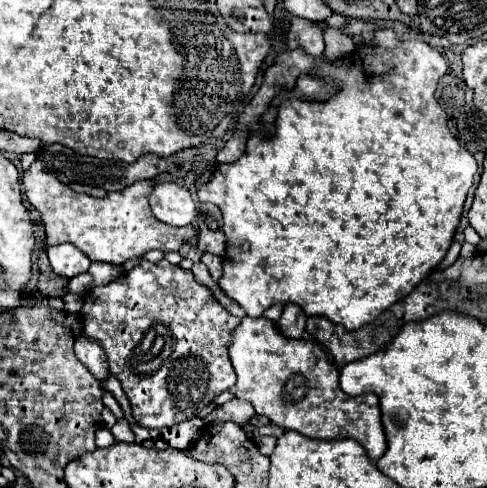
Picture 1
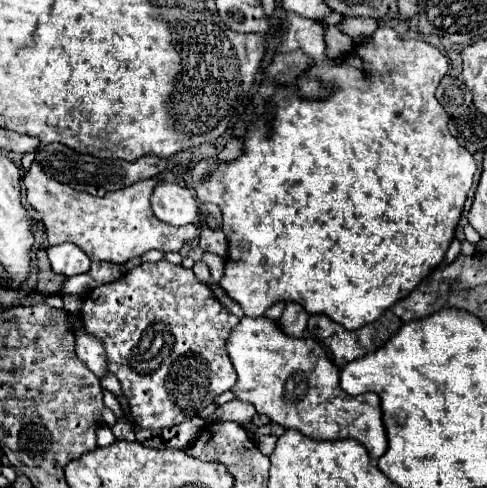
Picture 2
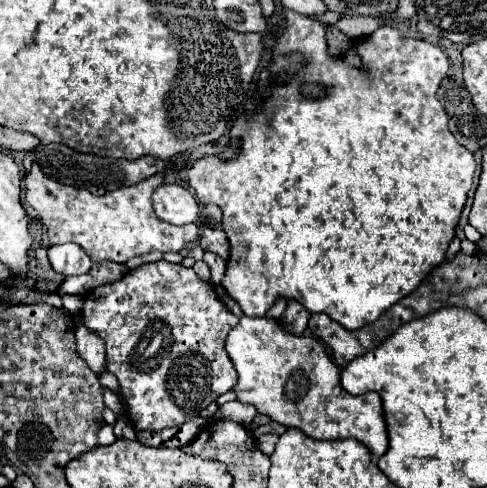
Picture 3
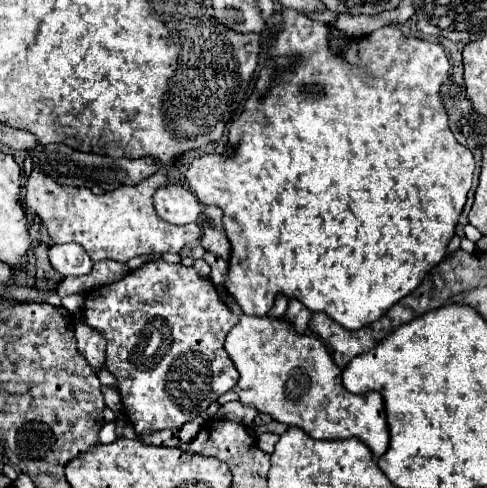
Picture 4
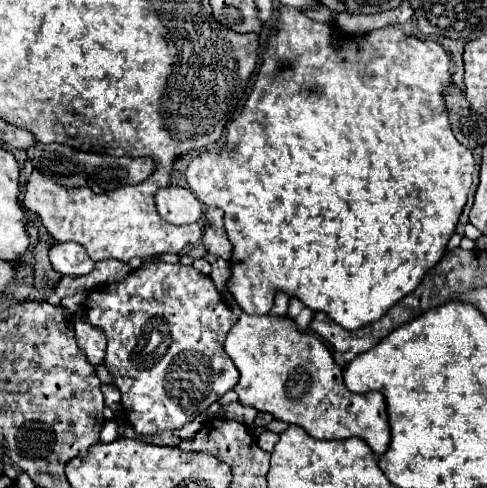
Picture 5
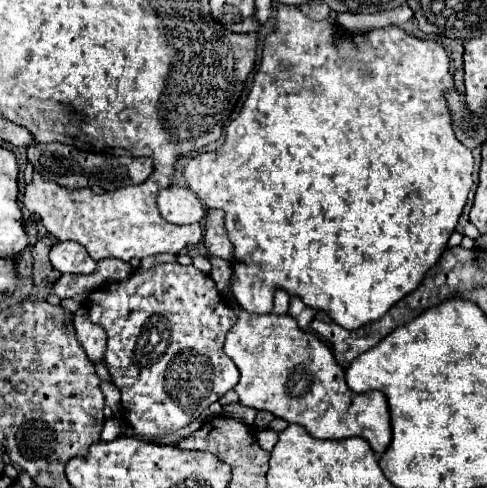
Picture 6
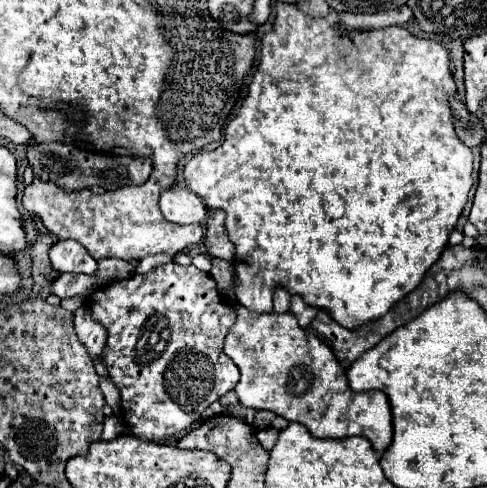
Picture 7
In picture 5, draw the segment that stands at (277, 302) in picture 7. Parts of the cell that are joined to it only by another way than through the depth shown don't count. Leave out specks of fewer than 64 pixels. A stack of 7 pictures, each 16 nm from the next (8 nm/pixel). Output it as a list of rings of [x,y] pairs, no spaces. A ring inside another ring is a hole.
[[[276,292],[276,298],[274,298],[274,308],[269,314],[276,314],[276,316],[284,316],[286,310],[288,310],[288,294],[286,292]]]

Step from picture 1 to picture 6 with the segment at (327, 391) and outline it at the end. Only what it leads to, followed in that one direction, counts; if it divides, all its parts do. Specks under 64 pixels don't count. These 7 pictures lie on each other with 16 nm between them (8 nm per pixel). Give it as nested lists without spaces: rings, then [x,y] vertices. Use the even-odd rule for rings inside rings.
[[[240,308],[236,324],[230,328],[224,344],[224,352],[234,360],[240,370],[240,382],[236,384],[236,394],[242,406],[252,406],[256,410],[268,410],[286,422],[302,424],[314,438],[366,438],[376,454],[382,454],[392,438],[392,424],[388,402],[382,392],[362,392],[356,394],[344,382],[344,370],[336,364],[332,350],[314,332],[300,330],[296,320],[288,314],[250,314]]]

